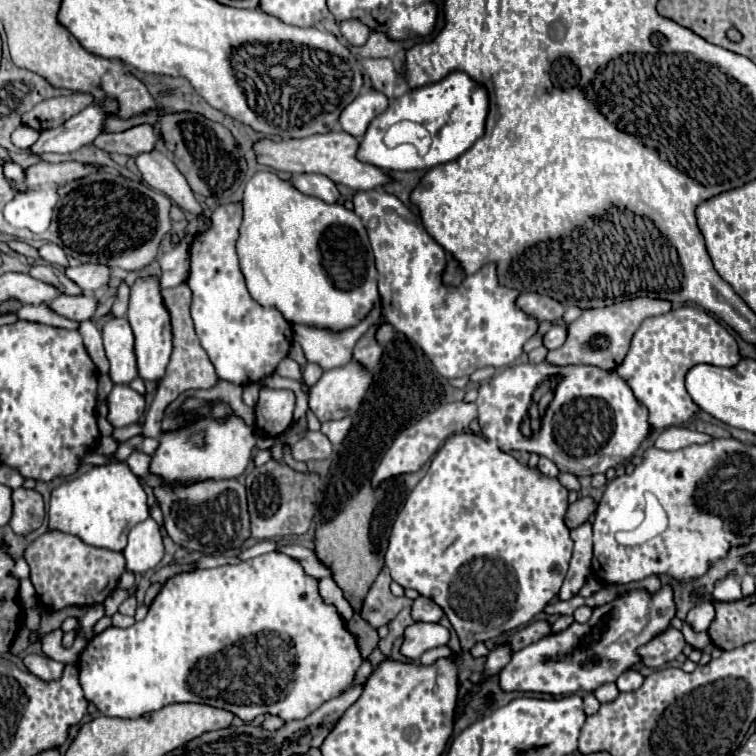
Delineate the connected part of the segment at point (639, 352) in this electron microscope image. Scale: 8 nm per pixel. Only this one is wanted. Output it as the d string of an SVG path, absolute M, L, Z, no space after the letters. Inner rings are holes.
M679 306L667 314L647 318L639 326L639 330L633 334L633 340L631 340L631 346L629 346L629 352L623 360L623 364L617 368L617 374L629 384L637 402L649 410L649 426L653 426L657 430L665 430L665 428L681 426L681 424L689 422L701 410L685 388L685 376L693 366L711 364L711 366L721 366L721 368L735 368L739 362L741 362L739 346L737 346L735 338L725 330L725 326L721 326L709 312L705 312L701 308Z

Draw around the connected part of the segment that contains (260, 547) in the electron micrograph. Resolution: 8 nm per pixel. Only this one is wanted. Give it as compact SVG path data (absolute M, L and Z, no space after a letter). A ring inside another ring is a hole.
M265 540L265 542L259 542L259 544L255 544L253 548L249 548L249 550L241 552L241 554L239 554L239 558L241 558L241 560L249 560L249 558L255 558L255 556L261 556L261 554L273 552L275 548L277 548L277 546L275 546L275 542Z

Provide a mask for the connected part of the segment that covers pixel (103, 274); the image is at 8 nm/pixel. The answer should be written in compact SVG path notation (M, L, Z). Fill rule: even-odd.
M79 264L75 268L67 268L65 274L83 290L99 290L109 284L111 268L107 264Z

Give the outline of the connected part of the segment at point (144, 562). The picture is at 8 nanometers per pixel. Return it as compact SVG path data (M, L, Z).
M147 518L129 530L129 542L123 550L127 570L141 574L155 568L163 558L163 540L159 526L153 518Z

